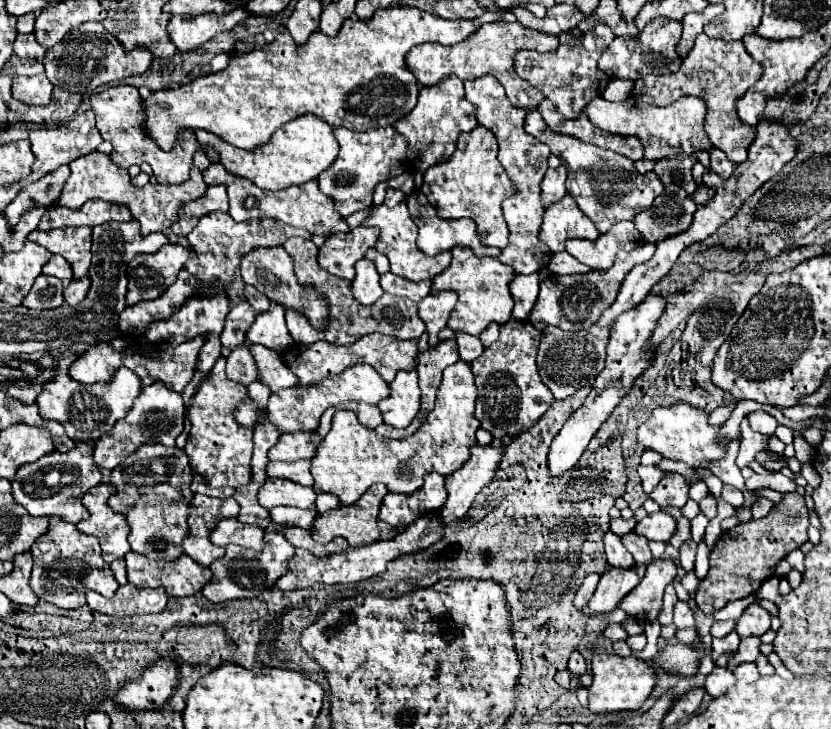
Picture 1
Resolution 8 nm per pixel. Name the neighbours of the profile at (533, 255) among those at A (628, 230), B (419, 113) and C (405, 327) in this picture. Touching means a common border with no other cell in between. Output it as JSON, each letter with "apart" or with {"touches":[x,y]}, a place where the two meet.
{"A":"apart","B":{"touches":[470,103]},"C":"apart"}

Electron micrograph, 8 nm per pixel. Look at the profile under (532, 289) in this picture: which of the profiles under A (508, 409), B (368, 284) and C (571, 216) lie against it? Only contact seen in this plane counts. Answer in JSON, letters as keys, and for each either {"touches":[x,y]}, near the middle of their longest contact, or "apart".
{"A":{"touches":[517,319]},"B":"apart","C":"apart"}

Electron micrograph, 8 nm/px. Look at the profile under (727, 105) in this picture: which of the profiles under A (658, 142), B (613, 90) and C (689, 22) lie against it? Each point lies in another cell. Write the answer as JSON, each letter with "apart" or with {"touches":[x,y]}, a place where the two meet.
{"A":{"touches":[684,96]},"B":{"touches":[632,90]},"C":{"touches":[693,44]}}

